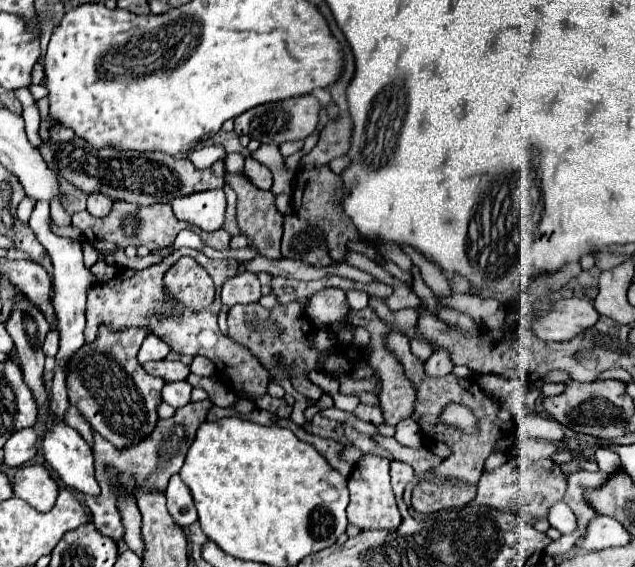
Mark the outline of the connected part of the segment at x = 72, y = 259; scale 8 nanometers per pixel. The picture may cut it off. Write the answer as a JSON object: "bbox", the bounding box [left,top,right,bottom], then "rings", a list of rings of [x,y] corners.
{"bbox":[28,202,95,368],"rings":[[[40,202],[34,204],[32,216],[28,226],[32,228],[36,240],[46,248],[48,256],[52,258],[52,266],[54,266],[54,310],[58,314],[58,332],[60,332],[60,350],[56,354],[58,364],[64,368],[68,364],[68,358],[86,342],[84,340],[84,304],[86,304],[86,294],[90,290],[90,286],[95,284],[95,276],[86,268],[84,260],[82,260],[82,246],[76,240],[70,238],[60,238],[58,234],[52,232],[52,224],[50,224],[50,212],[48,206],[42,206]]]}

